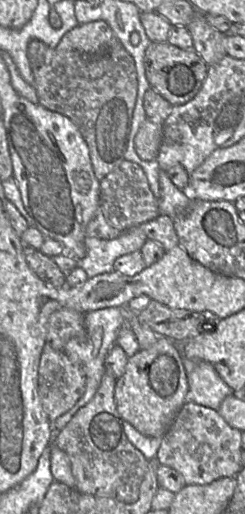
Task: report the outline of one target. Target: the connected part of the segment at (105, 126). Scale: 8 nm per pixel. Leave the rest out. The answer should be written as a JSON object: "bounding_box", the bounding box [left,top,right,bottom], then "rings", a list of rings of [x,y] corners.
{"bounding_box":[27,39,138,181],"rings":[[[34,39],[28,45],[27,56],[33,71],[39,104],[68,117],[78,127],[88,145],[94,174],[101,181],[124,161],[138,90],[134,58],[119,40],[104,51],[88,53],[79,50],[60,51]]]}

